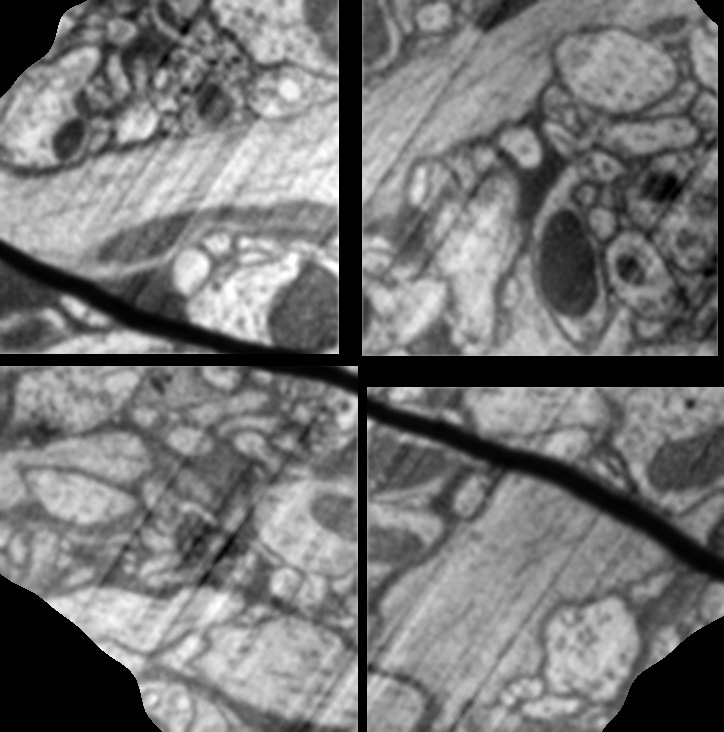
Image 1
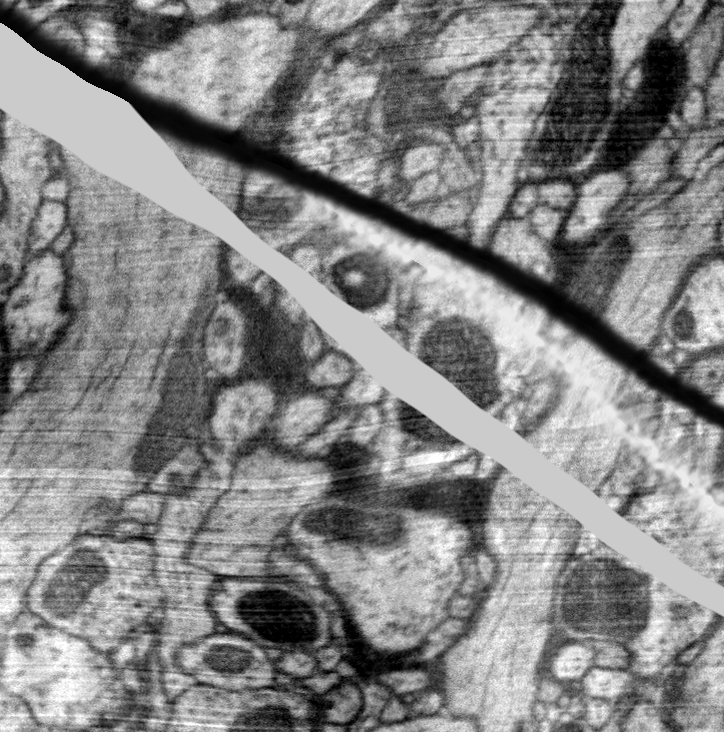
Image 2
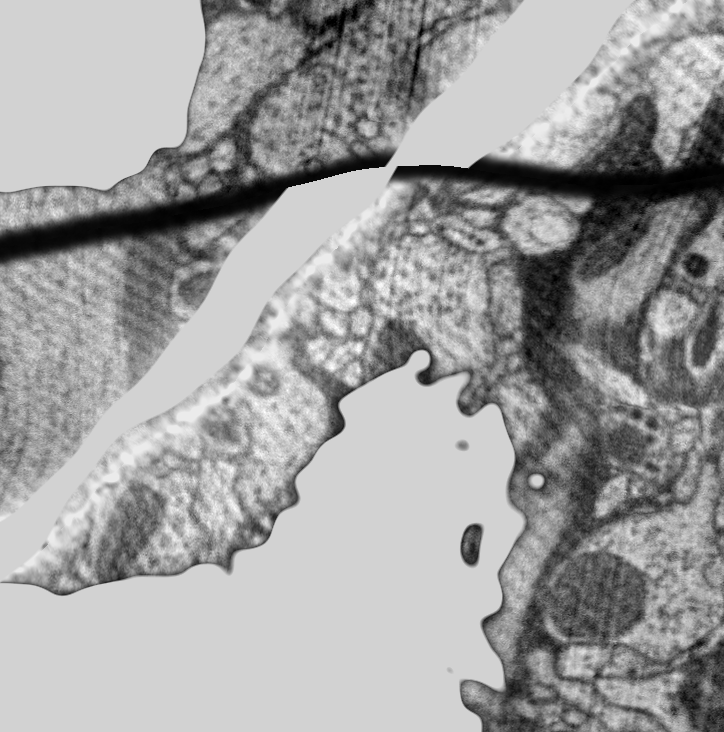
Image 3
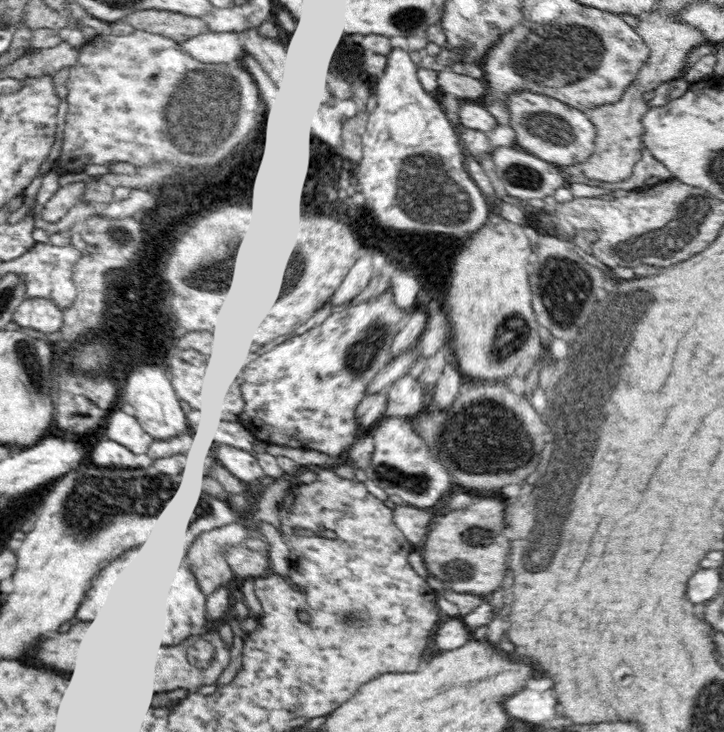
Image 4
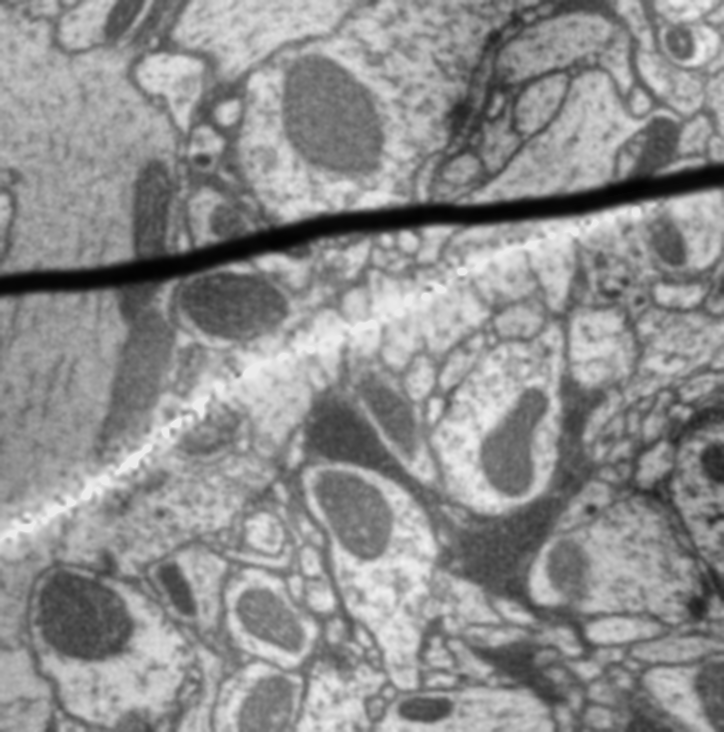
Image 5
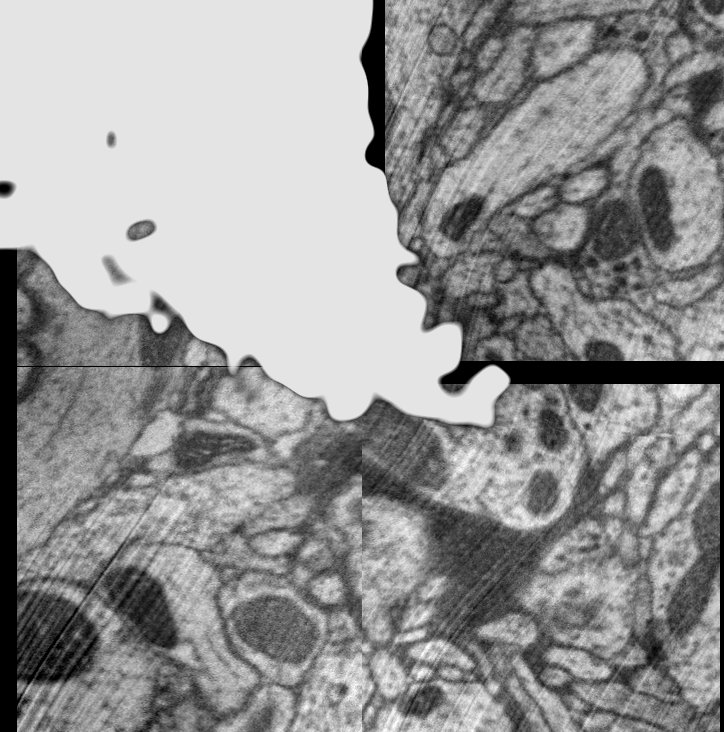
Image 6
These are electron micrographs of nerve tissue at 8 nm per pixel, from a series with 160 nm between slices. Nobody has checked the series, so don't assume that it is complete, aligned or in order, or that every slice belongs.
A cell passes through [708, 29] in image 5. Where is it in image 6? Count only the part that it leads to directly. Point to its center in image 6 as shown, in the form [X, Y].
[721, 0]

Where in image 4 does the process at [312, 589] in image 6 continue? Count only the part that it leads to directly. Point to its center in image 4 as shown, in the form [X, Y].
[476, 117]

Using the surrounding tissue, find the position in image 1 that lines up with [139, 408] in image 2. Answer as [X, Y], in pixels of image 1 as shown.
[553, 506]

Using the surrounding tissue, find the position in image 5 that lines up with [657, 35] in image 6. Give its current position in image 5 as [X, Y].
[615, 78]

